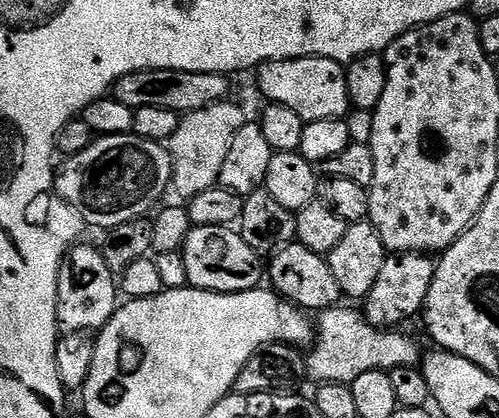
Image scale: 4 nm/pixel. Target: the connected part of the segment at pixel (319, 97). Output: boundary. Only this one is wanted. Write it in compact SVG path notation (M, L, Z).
M299 57L268 61L255 70L256 85L265 102L290 107L305 121L322 119L344 119L350 113L346 91L346 68L341 62L329 57Z

